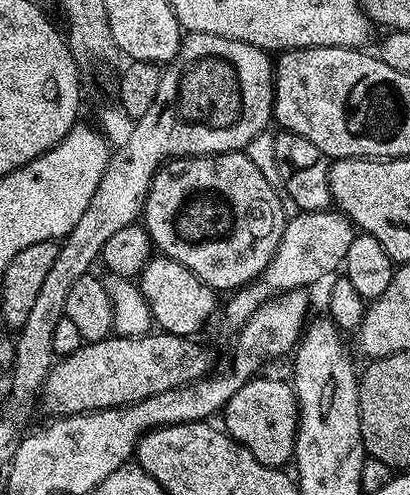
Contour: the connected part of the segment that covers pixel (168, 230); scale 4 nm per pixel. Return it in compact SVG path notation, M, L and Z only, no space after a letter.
M247 152L177 157L165 161L154 175L148 198L144 200L142 224L153 246L163 256L182 263L182 267L198 275L202 283L214 290L235 291L259 278L282 239L286 218L276 191L270 183L266 183L262 171L250 163Z

